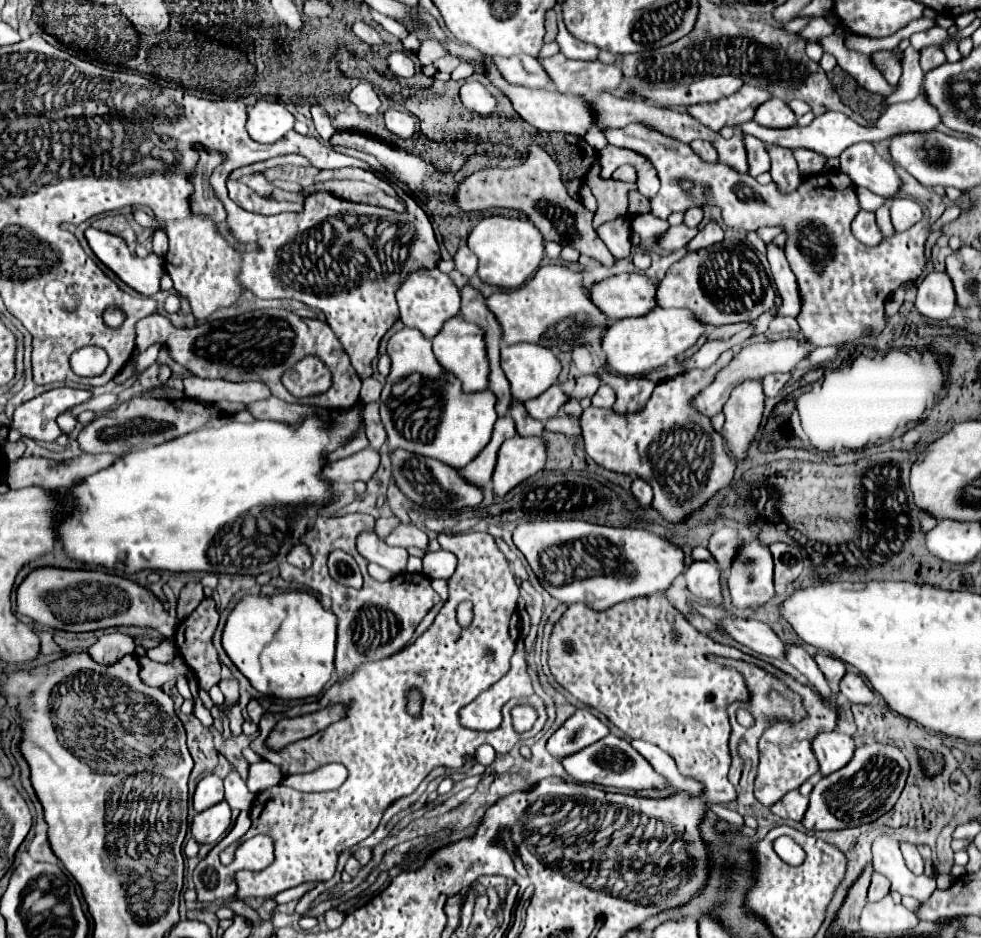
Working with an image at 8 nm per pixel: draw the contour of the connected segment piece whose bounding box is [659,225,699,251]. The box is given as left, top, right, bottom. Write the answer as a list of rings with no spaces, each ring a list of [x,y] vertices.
[[[679,225],[679,227],[669,227],[669,231],[659,239],[659,245],[661,245],[663,249],[669,249],[669,251],[681,249],[681,247],[685,247],[685,245],[693,239],[693,235],[695,235],[697,231],[699,231],[699,229],[683,229],[683,225]]]

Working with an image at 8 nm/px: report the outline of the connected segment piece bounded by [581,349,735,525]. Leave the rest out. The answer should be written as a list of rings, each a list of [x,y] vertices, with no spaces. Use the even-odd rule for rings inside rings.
[[[723,351],[719,355],[719,359],[707,367],[707,369],[689,369],[685,373],[669,379],[669,381],[661,381],[655,385],[655,391],[651,395],[651,399],[647,401],[647,405],[633,415],[617,415],[613,411],[607,409],[597,409],[597,407],[587,407],[583,409],[581,415],[581,431],[583,431],[583,441],[585,441],[585,451],[587,455],[601,467],[615,471],[615,473],[623,473],[629,477],[635,477],[635,473],[639,475],[639,479],[647,481],[653,487],[655,499],[653,499],[653,509],[671,525],[685,525],[687,517],[695,511],[699,511],[715,493],[719,493],[723,487],[727,487],[733,479],[735,473],[735,459],[729,457],[729,453],[725,451],[725,443],[723,437],[713,431],[711,421],[699,413],[695,413],[695,409],[691,409],[691,397],[695,393],[699,393],[705,385],[711,383],[711,379],[715,377],[715,373],[727,365],[727,361],[731,361],[731,357],[735,355],[735,351]]]

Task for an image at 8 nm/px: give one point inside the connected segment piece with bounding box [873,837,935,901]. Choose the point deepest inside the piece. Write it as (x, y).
(887, 859)

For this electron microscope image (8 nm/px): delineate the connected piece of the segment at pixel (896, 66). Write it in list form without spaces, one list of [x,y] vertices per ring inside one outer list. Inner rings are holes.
[[[889,49],[875,51],[871,55],[871,63],[881,71],[881,75],[889,83],[897,83],[899,81],[899,77],[901,77],[901,61],[899,61],[895,51],[889,51]]]

